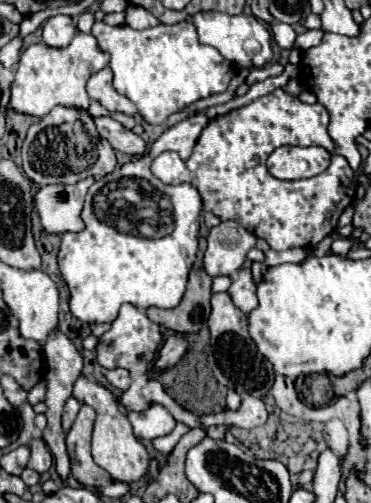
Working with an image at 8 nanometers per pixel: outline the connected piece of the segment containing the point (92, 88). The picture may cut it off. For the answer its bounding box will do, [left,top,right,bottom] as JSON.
[86,68,136,116]

